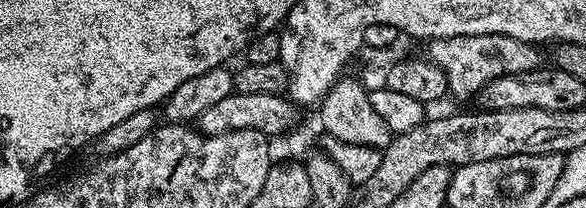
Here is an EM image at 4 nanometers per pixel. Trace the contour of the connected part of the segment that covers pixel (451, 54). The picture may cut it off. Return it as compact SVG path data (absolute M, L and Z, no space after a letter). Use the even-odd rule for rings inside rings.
M485 34L484 36L452 36L436 38L429 43L430 61L436 63L446 73L446 84L451 95L466 98L473 90L485 91L489 82L494 82L505 74L523 74L539 69L539 47L532 42L512 40L512 36Z

